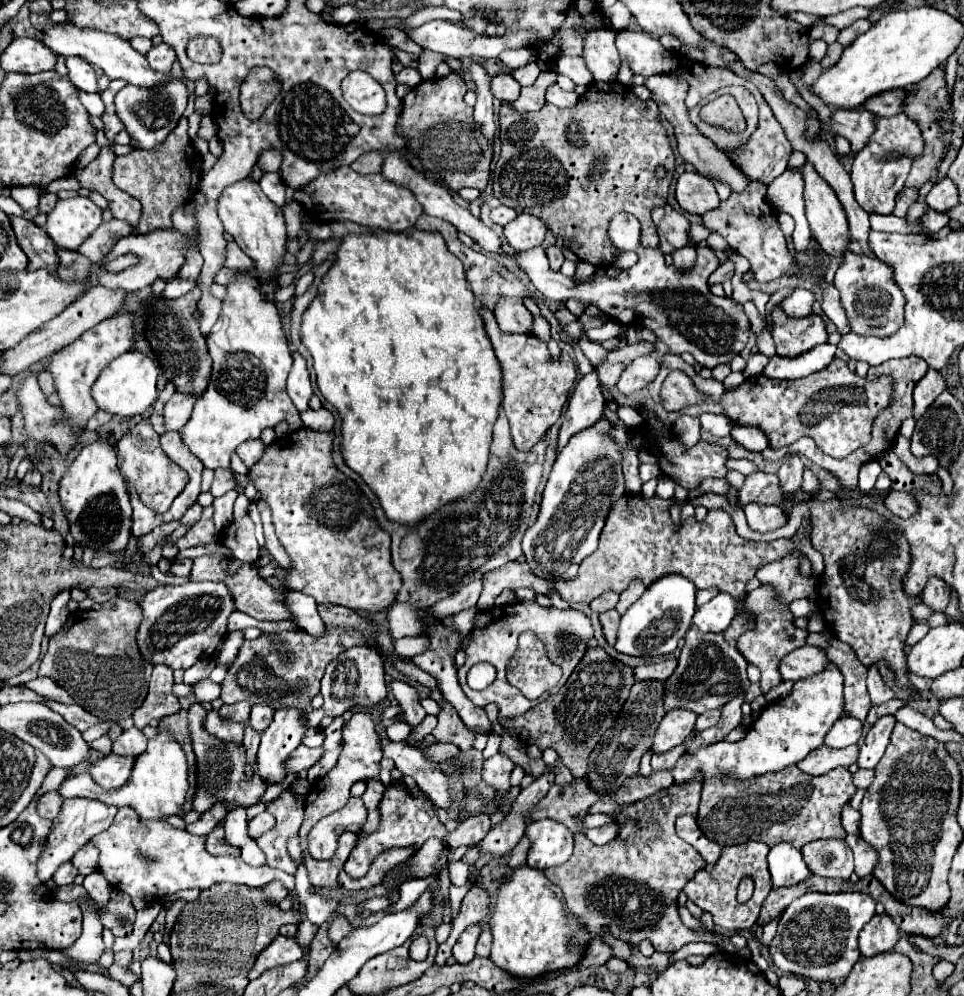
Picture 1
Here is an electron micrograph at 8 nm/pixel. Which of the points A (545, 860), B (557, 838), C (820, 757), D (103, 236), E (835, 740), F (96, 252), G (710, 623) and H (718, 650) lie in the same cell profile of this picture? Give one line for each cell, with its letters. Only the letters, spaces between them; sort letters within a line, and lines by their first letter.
A B
C
D F
E
G
H

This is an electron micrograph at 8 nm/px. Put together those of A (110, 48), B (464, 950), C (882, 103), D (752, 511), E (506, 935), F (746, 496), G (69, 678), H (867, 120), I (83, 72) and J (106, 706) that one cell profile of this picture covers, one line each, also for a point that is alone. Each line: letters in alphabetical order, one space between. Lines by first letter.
A
B
C
D
E
F
G J
H
I

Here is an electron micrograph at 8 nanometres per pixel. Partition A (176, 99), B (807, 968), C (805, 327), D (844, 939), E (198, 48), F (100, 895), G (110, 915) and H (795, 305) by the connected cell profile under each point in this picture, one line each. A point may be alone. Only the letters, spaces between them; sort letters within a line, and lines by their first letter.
A
B D
C
E
F
G
H

